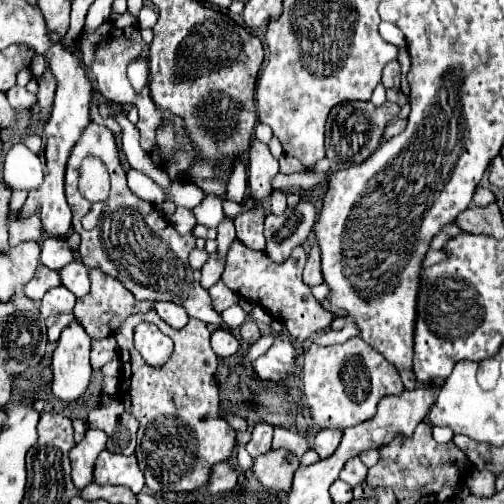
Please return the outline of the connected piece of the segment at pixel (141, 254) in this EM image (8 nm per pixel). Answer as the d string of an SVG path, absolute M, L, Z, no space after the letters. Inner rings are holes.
M89 122L81 138L73 146L65 168L65 194L73 212L73 230L81 236L79 254L87 268L99 268L101 272L117 278L137 300L175 302L187 310L189 318L197 318L205 324L213 324L215 328L231 332L223 316L211 306L209 292L193 280L193 270L187 262L187 254L195 248L195 236L193 234L181 236L163 216L157 214L151 202L137 198L129 190L127 176L119 162L115 136L105 126ZM89 154L101 158L111 176L109 198L97 204L91 204L77 192L77 168L81 160ZM89 212L97 214L97 224L95 228L85 230L81 226L81 220Z

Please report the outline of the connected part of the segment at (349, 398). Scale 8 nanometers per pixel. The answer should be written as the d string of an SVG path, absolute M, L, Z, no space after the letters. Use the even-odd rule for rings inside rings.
M351 338L335 346L311 344L303 360L303 394L309 418L317 428L343 430L365 422L377 410L377 400L403 392L397 368L361 338Z

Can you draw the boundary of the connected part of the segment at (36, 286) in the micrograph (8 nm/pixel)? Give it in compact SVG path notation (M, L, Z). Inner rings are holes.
M41 266L41 268L35 270L35 276L23 286L23 292L25 292L27 298L39 302L39 300L43 298L43 294L45 294L47 290L55 288L55 286L59 286L59 276L57 276L57 272Z

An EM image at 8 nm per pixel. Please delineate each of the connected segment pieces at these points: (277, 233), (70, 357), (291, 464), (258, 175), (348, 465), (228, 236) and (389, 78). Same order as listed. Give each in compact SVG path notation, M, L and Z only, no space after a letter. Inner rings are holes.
M301 200L295 208L285 208L283 214L269 214L265 218L267 256L273 262L285 262L291 250L305 242L317 220L317 210L311 200Z
M73 320L71 326L67 326L61 332L61 338L57 342L51 360L51 370L53 370L51 392L59 400L71 402L85 394L91 378L89 348L91 348L91 338L85 336L81 324Z
M269 450L267 454L261 454L255 458L253 474L261 480L263 486L269 490L289 490L289 484L293 480L293 472L299 468L297 456L293 456L289 450Z
M257 138L249 146L249 192L255 200L265 200L271 194L271 180L279 172L279 162L271 156L267 144Z
M349 458L345 462L345 468L339 474L339 478L351 486L361 484L365 480L365 476L367 476L367 466L359 458Z
M225 216L221 220L221 224L217 226L217 250L223 258L227 256L227 248L233 240L235 240L235 226L233 226L233 220L229 216Z
M389 62L385 68L383 68L383 86L385 88L399 88L399 80L401 80L401 66L399 62Z

